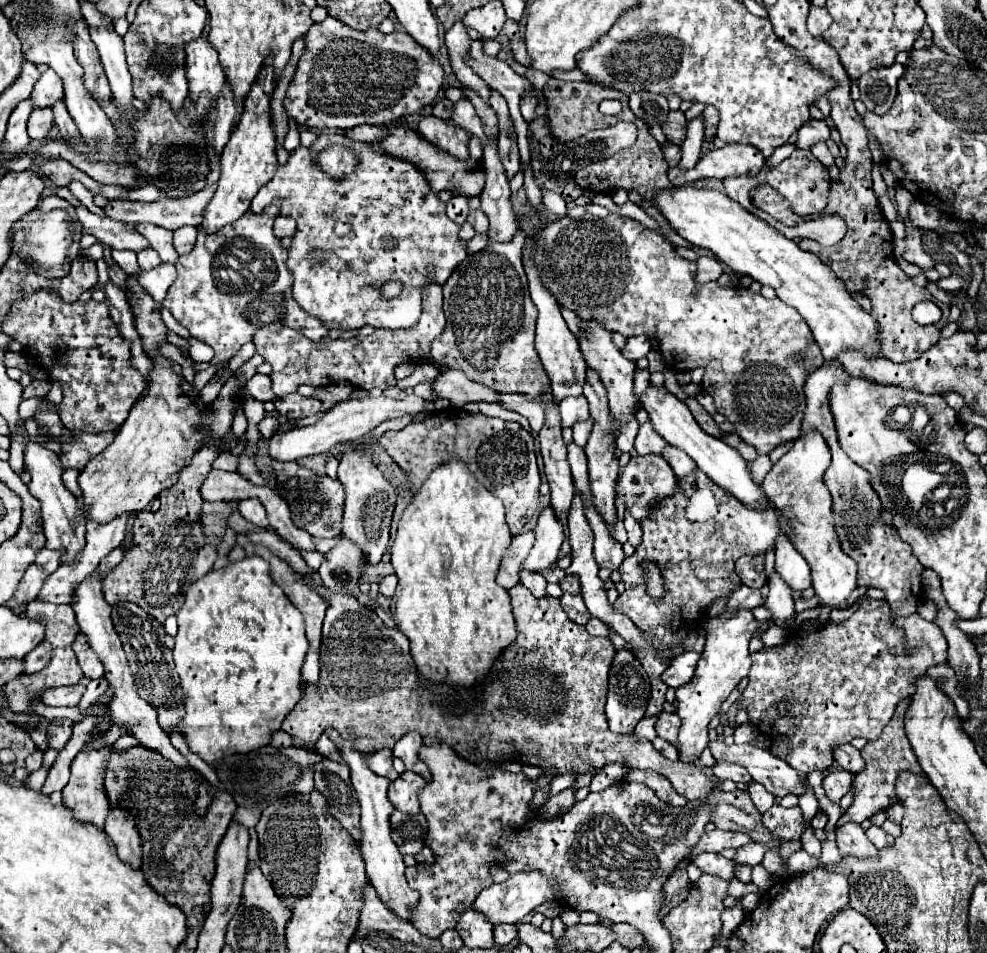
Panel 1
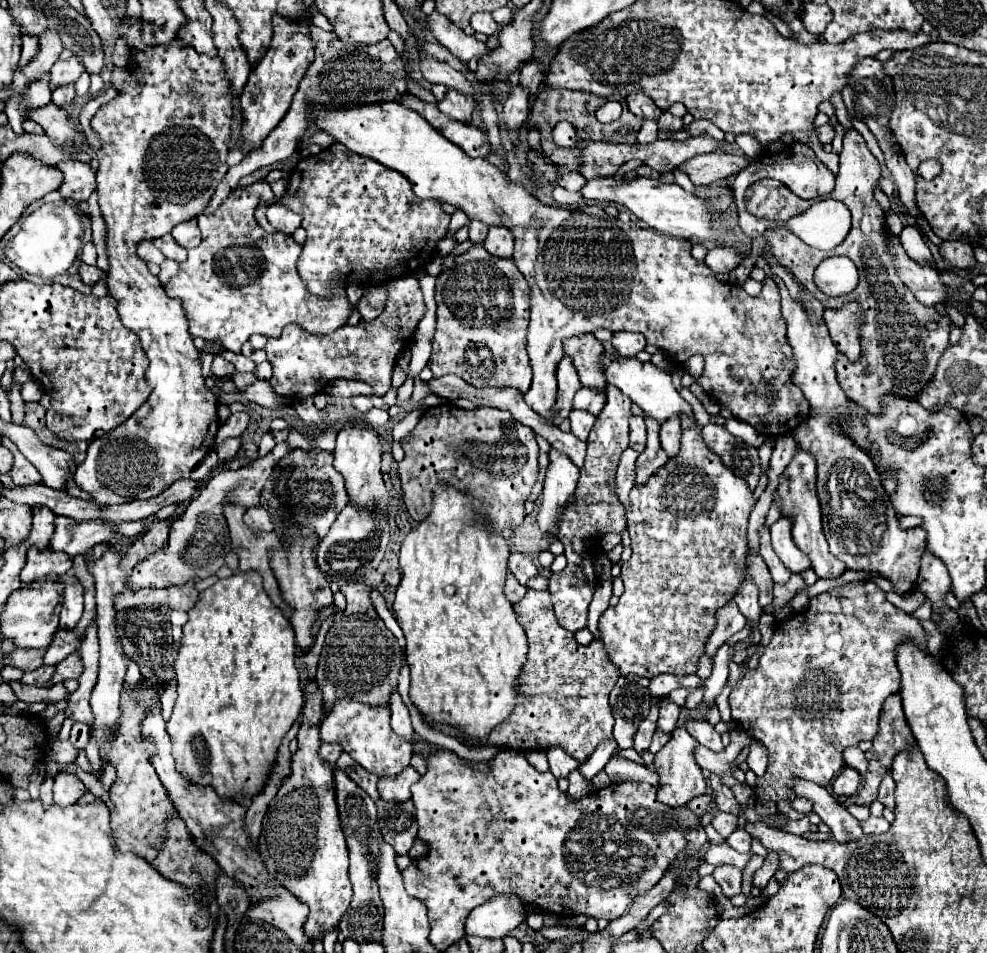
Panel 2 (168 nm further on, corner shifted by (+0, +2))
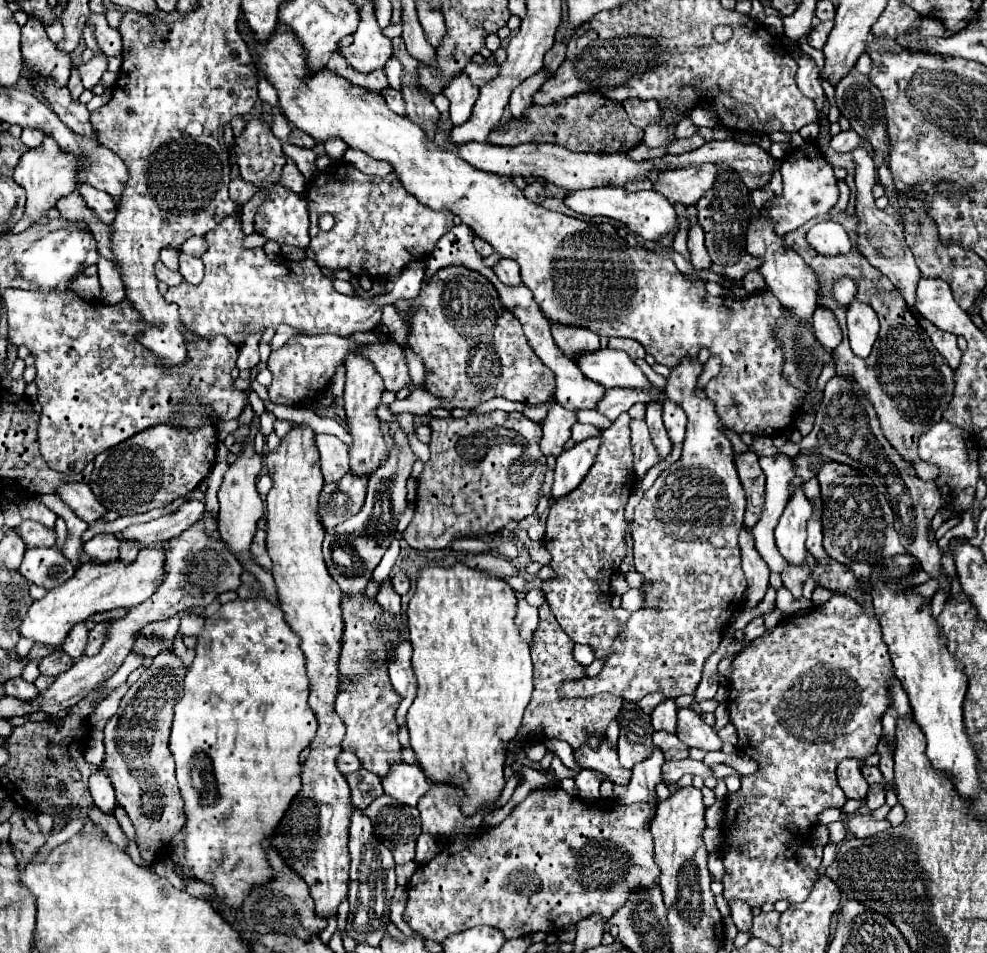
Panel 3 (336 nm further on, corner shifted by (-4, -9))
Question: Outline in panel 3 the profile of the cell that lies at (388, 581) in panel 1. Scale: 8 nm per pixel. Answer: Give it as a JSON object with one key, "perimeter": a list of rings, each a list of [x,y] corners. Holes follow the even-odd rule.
{"perimeter":[[[401,571],[391,577],[391,585],[393,585],[393,589],[395,589],[399,595],[405,595],[405,593],[409,591],[409,579],[407,579],[407,575],[401,573]]]}

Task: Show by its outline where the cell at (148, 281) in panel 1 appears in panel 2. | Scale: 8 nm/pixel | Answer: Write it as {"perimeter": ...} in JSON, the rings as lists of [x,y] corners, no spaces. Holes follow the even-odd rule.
{"perimeter":[[[165,260],[163,264],[161,264],[161,272],[159,272],[159,280],[161,280],[161,284],[163,282],[167,282],[169,278],[173,278],[175,274],[177,274],[177,270],[179,270],[179,264],[177,262],[173,262],[173,260]]]}

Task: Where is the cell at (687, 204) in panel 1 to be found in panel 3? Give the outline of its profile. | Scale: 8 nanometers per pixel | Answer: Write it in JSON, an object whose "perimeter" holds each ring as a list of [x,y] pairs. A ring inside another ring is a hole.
{"perimeter":[[[593,187],[593,189],[583,189],[583,191],[571,191],[565,197],[565,203],[569,209],[581,215],[589,215],[589,217],[601,215],[601,217],[617,219],[647,241],[659,241],[661,237],[671,235],[677,229],[675,207],[657,191],[629,193],[625,187]]]}

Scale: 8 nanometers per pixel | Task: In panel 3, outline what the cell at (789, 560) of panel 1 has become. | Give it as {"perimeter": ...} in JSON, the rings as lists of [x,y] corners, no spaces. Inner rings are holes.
{"perimeter":[[[799,489],[789,499],[789,503],[775,527],[777,549],[789,565],[799,567],[799,565],[807,563],[805,523],[807,523],[809,515],[811,515],[811,503]]]}

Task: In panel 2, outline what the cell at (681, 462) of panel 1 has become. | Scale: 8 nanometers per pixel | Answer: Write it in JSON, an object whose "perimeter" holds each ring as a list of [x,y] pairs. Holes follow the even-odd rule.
{"perimeter":[[[669,418],[669,422],[661,424],[661,446],[669,456],[675,456],[679,452],[679,440],[681,440],[681,422],[679,418]]]}

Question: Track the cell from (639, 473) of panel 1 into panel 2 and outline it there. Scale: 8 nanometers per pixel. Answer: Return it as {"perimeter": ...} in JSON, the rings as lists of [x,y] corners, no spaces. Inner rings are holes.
{"perimeter":[[[645,416],[645,424],[647,424],[647,448],[637,458],[637,470],[635,470],[637,484],[647,482],[649,476],[653,476],[669,460],[659,442],[659,424],[649,416]]]}

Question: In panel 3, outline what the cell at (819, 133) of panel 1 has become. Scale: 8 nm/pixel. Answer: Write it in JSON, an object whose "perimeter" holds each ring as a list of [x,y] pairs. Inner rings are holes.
{"perimeter":[[[849,129],[849,131],[841,131],[839,135],[835,135],[831,139],[831,147],[839,153],[845,153],[845,151],[851,151],[859,141],[861,141],[861,137],[857,137],[857,133],[853,133],[853,129]]]}

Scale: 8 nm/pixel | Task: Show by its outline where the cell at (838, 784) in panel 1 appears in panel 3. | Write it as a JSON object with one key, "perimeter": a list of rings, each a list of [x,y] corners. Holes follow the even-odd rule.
{"perimeter":[[[845,759],[837,767],[839,787],[843,789],[847,799],[863,799],[867,795],[867,781],[861,777],[861,765],[863,761],[857,759]]]}

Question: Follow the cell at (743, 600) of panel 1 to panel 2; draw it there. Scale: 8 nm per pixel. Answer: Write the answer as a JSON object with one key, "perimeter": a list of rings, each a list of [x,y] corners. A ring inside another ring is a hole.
{"perimeter":[[[733,600],[717,610],[717,626],[715,626],[715,630],[709,636],[709,642],[705,646],[705,654],[711,658],[711,662],[715,656],[713,652],[719,650],[719,646],[723,646],[735,632],[743,630],[745,622],[747,622],[745,616],[739,612],[739,608]]]}

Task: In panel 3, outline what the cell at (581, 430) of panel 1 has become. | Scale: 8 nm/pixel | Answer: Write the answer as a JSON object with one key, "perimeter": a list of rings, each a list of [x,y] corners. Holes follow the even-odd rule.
{"perimeter":[[[575,423],[571,431],[573,431],[571,439],[573,439],[575,443],[581,443],[581,441],[591,439],[591,437],[597,437],[597,435],[601,433],[601,431],[599,431],[595,425],[583,425],[583,423]]]}

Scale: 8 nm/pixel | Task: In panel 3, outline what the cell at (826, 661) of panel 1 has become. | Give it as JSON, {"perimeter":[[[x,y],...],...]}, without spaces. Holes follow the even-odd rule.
{"perimeter":[[[865,591],[861,595],[863,601],[857,601],[849,595],[833,595],[827,603],[813,607],[813,611],[809,615],[801,615],[801,617],[787,617],[783,619],[773,631],[767,631],[765,635],[757,637],[749,649],[745,649],[743,653],[739,653],[731,665],[731,693],[729,693],[729,719],[731,723],[737,727],[737,735],[739,735],[739,749],[749,755],[751,759],[755,759],[759,763],[759,771],[753,775],[747,775],[741,779],[741,789],[733,795],[727,795],[725,801],[725,817],[723,817],[723,863],[727,869],[727,875],[723,877],[723,897],[727,901],[733,899],[743,899],[745,903],[749,903],[751,907],[761,907],[763,903],[775,903],[775,901],[789,901],[789,903],[801,903],[807,899],[815,879],[817,879],[817,871],[811,871],[807,867],[797,865],[797,849],[801,843],[809,841],[811,837],[811,827],[817,825],[817,813],[821,813],[823,809],[829,807],[837,807],[841,809],[845,805],[845,795],[841,791],[841,787],[837,785],[837,775],[835,769],[843,759],[865,759],[867,755],[875,753],[877,743],[881,739],[881,717],[883,713],[889,709],[891,701],[891,693],[889,693],[889,681],[895,677],[893,673],[893,665],[891,659],[887,655],[887,645],[881,639],[881,625],[873,613],[873,603],[871,603],[871,593]]]}

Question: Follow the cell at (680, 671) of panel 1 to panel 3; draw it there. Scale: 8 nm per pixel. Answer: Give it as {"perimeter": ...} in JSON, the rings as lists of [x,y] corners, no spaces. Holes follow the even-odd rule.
{"perimeter":[[[649,693],[649,695],[645,695],[645,697],[639,701],[639,707],[641,707],[645,713],[653,713],[653,709],[655,709],[661,701],[667,701],[667,697],[663,697],[663,693]]]}

